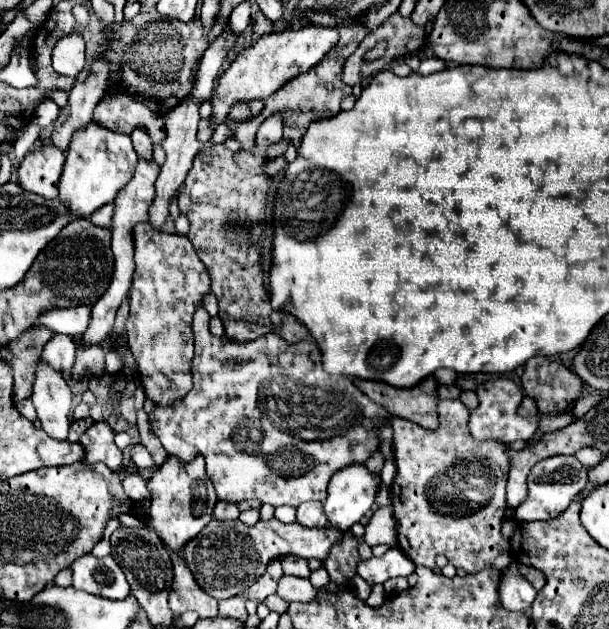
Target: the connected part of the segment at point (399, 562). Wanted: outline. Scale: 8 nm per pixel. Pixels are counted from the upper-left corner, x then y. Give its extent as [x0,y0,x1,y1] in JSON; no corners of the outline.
[357,548,415,586]

